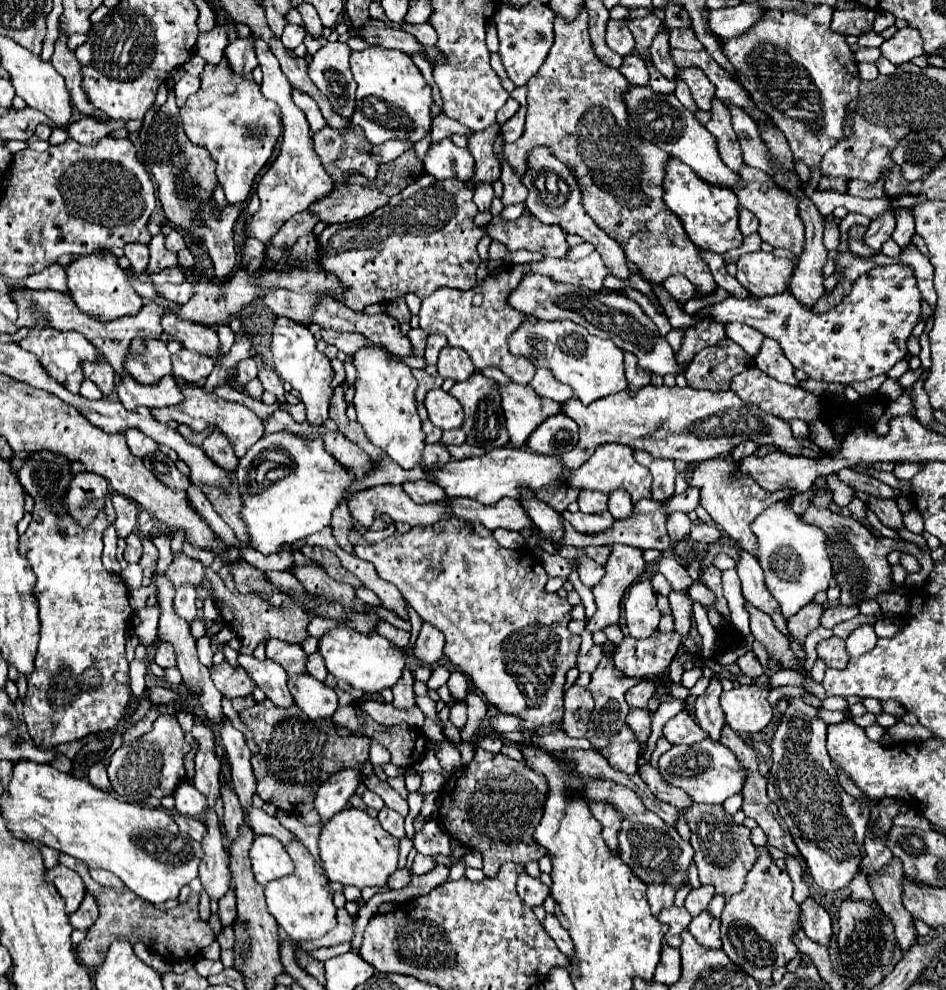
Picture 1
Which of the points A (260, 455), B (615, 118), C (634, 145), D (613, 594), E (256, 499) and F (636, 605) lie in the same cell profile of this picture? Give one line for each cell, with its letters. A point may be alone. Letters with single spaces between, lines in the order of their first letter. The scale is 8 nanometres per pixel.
A E
B C
D
F

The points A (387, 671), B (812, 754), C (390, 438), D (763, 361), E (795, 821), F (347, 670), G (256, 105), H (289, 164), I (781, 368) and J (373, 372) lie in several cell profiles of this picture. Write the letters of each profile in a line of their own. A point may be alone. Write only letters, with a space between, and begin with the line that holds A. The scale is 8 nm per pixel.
A F
B E
C J
D I
G
H

